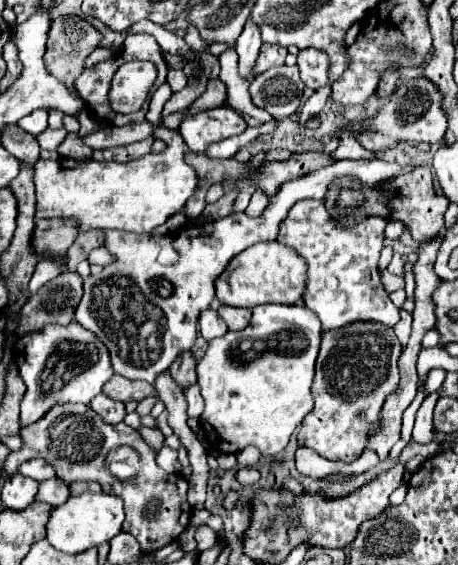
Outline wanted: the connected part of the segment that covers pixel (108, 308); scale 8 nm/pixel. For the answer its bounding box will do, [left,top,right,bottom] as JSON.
[74,159,404,383]

